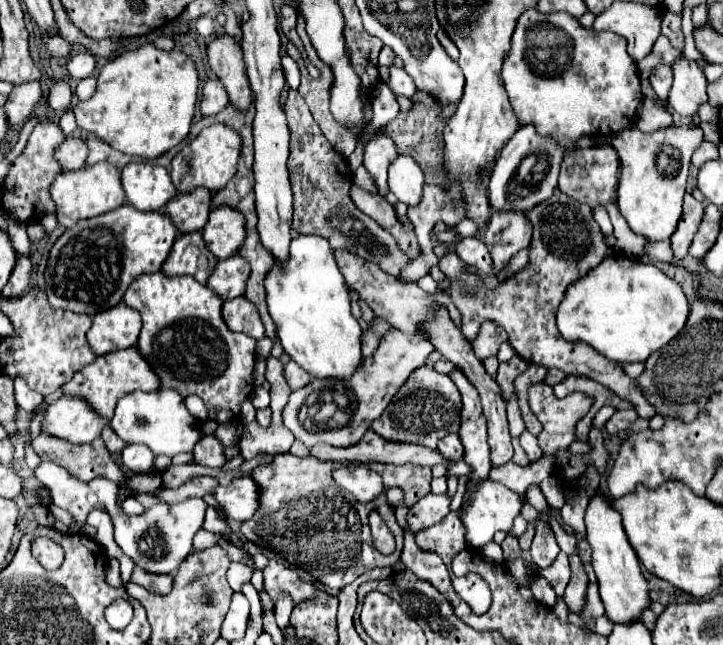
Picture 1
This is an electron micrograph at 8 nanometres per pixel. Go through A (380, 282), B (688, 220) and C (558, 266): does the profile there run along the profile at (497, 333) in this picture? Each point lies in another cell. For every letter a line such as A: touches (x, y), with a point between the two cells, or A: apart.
A: touches (475, 352)
B: apart
C: touches (497, 323)

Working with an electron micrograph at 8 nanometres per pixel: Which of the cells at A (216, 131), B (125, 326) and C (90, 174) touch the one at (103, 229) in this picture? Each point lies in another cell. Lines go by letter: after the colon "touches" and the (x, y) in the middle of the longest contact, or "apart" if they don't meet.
A: apart
B: touches (107, 309)
C: touches (96, 215)

